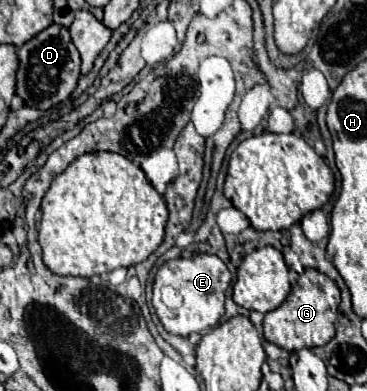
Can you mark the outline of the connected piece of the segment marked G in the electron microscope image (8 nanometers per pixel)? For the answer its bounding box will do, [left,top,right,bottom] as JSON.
[263,268,341,352]

